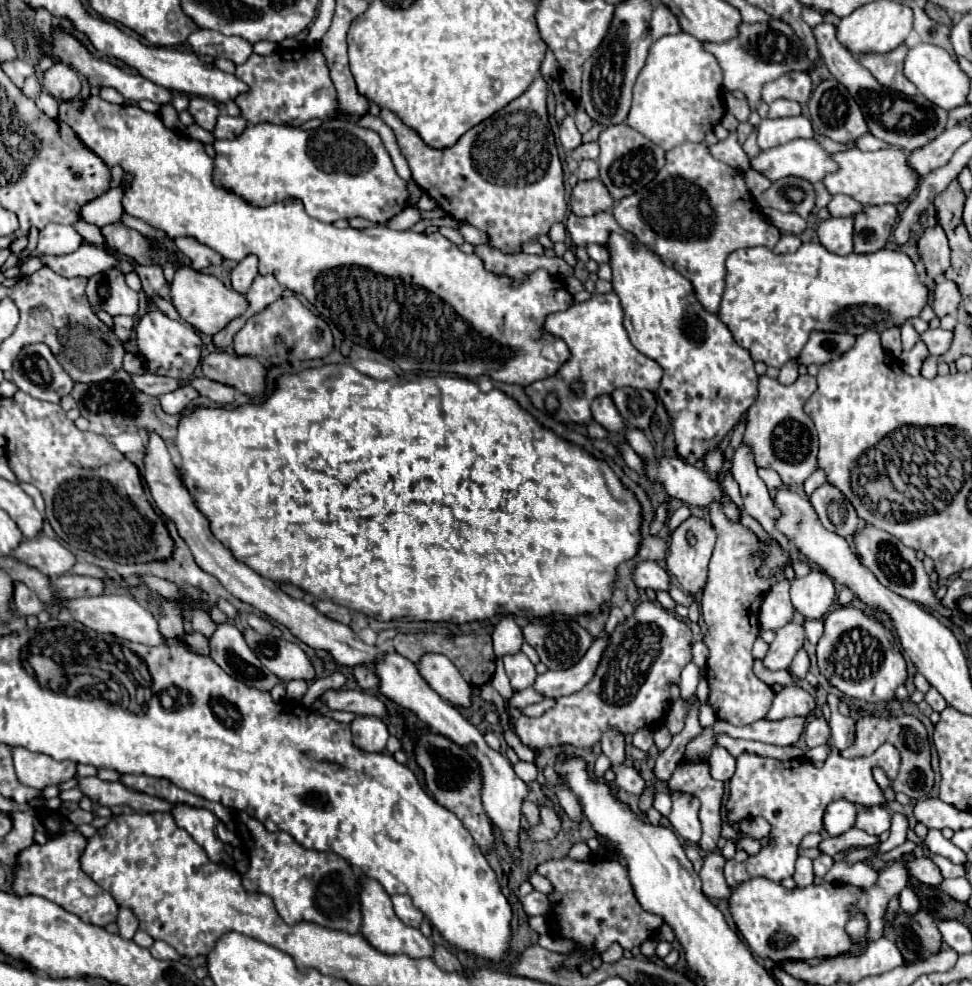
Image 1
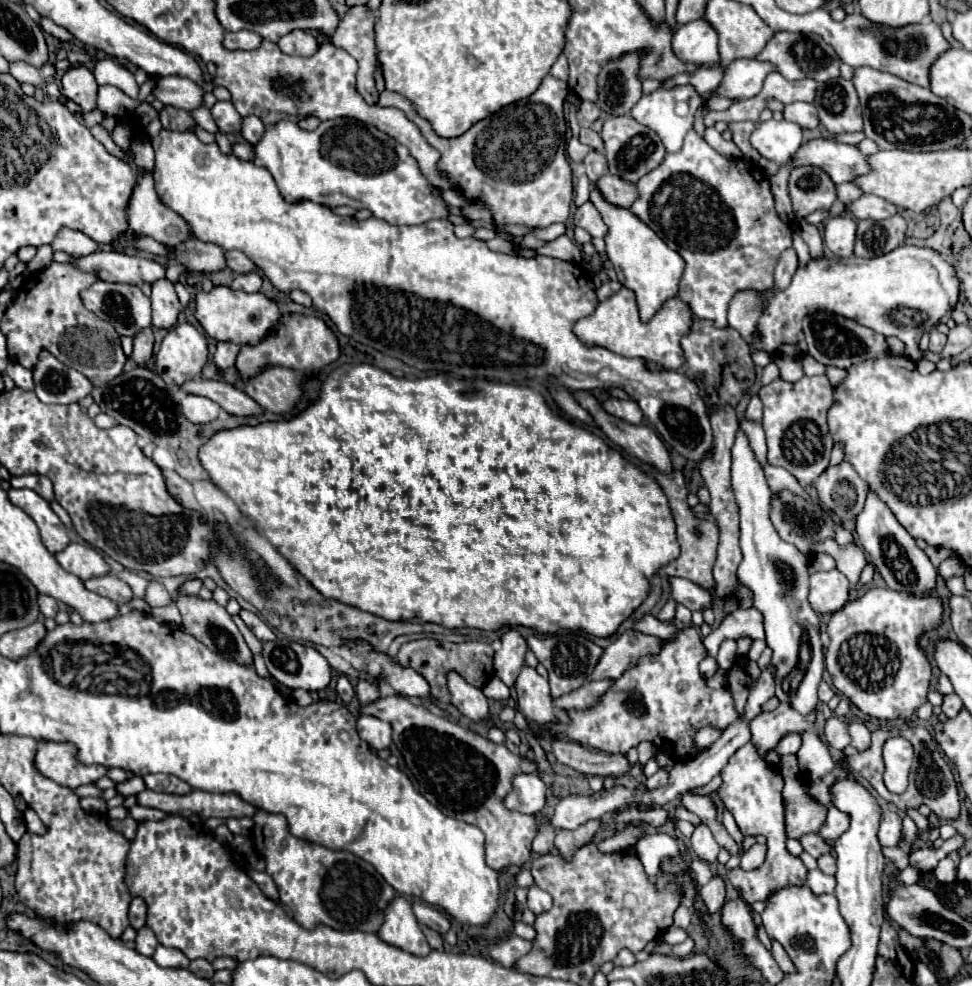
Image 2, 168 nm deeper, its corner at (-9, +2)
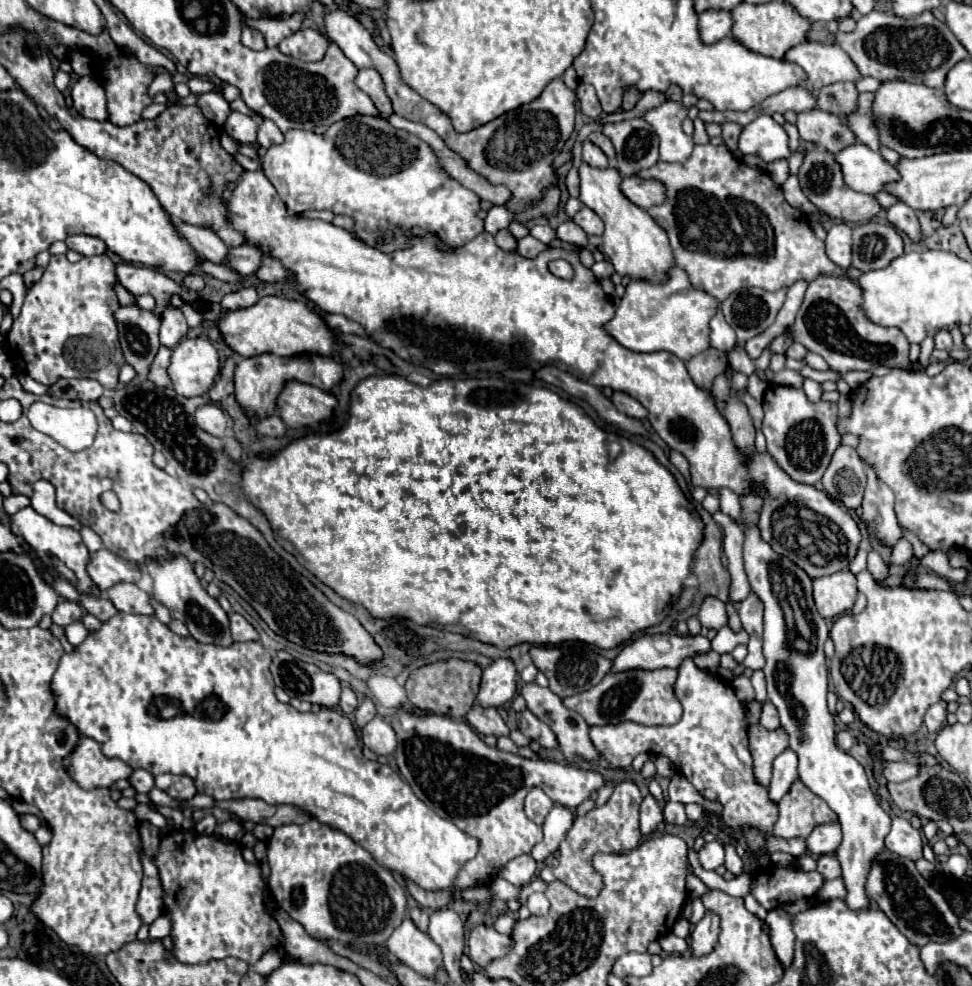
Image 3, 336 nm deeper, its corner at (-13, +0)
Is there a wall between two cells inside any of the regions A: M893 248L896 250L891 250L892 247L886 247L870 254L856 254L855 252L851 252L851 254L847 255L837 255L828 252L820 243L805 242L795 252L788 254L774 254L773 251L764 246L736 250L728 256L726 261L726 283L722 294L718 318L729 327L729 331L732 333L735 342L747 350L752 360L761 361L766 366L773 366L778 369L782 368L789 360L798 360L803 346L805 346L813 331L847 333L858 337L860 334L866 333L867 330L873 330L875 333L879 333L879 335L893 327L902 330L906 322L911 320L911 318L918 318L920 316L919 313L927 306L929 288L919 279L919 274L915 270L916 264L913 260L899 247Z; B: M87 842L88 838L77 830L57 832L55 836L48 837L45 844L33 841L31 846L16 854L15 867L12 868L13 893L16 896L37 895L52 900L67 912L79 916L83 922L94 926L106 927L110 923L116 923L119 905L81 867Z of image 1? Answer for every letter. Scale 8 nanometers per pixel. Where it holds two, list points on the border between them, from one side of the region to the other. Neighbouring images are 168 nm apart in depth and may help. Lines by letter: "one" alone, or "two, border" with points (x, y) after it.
A: one
B: one

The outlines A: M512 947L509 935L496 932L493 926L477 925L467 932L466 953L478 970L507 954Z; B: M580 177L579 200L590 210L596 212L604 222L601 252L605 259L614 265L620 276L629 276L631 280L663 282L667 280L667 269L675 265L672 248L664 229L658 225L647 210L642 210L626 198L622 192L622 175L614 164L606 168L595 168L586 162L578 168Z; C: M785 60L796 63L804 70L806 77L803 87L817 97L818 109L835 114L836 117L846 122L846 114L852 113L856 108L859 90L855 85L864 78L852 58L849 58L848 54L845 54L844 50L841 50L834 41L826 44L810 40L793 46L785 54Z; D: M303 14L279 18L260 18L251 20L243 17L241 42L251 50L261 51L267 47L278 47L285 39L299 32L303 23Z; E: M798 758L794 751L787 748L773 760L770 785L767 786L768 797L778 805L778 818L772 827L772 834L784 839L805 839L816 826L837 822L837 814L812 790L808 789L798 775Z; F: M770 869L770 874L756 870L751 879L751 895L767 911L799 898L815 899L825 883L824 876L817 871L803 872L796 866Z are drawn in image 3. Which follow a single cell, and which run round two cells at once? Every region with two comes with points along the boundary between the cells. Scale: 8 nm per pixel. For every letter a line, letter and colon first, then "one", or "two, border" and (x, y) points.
A: one
B: one
C: two, border (854, 85), (850, 81), (836, 81), (825, 85), (816, 95)
D: two, border (245, 25), (254, 27), (263, 36), (267, 46)
E: two, border (798, 779), (791, 784), (777, 803)
F: one

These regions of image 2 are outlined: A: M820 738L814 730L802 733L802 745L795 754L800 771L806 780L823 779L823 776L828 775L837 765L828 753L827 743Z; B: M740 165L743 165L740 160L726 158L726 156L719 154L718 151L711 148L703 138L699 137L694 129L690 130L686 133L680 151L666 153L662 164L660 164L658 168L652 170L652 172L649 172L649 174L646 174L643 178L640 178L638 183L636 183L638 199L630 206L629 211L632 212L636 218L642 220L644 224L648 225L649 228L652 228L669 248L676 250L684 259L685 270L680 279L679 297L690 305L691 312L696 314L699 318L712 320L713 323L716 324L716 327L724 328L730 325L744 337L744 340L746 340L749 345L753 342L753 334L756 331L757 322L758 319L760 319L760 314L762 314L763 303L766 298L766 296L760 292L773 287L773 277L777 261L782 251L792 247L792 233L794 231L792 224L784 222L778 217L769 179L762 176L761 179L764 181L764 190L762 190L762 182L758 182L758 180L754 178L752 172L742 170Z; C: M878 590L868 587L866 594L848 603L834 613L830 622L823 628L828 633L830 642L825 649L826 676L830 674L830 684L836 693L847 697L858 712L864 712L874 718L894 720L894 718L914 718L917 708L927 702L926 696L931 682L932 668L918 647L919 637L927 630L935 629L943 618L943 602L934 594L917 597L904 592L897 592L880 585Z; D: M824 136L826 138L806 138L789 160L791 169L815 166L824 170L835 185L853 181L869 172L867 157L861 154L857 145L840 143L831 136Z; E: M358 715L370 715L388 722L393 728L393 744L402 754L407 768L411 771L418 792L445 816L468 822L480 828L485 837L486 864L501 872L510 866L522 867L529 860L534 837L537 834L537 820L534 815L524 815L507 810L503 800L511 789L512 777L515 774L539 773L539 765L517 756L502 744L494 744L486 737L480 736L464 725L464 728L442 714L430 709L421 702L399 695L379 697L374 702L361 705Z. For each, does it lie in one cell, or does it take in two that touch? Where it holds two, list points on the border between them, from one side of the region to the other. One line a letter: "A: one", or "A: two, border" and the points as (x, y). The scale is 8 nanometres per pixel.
A: one
B: two, border (759, 292), (752, 288), (741, 289), (731, 298), (726, 314), (728, 325)
C: one
D: one
E: one

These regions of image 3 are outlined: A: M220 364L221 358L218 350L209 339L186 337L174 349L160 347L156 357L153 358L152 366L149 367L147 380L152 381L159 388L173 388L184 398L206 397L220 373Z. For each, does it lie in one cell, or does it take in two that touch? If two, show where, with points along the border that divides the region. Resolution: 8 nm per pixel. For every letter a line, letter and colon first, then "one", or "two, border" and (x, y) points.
A: two, border (171, 349), (167, 376), (172, 387)

